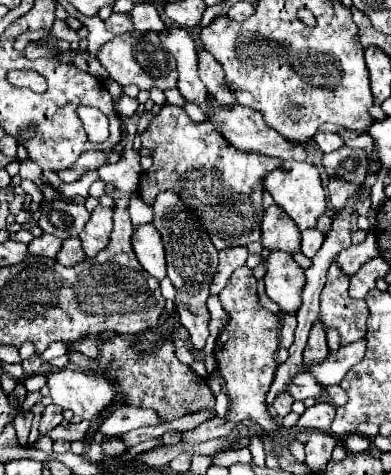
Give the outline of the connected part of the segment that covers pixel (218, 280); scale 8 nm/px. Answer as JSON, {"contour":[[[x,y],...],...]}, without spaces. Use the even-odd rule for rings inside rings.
{"contour":[[[244,246],[224,248],[224,250],[220,250],[218,256],[220,256],[220,264],[218,264],[218,270],[214,274],[214,280],[212,280],[212,286],[210,286],[210,294],[218,294],[226,286],[226,282],[230,280],[232,272],[238,266],[246,264],[248,249]]]}

